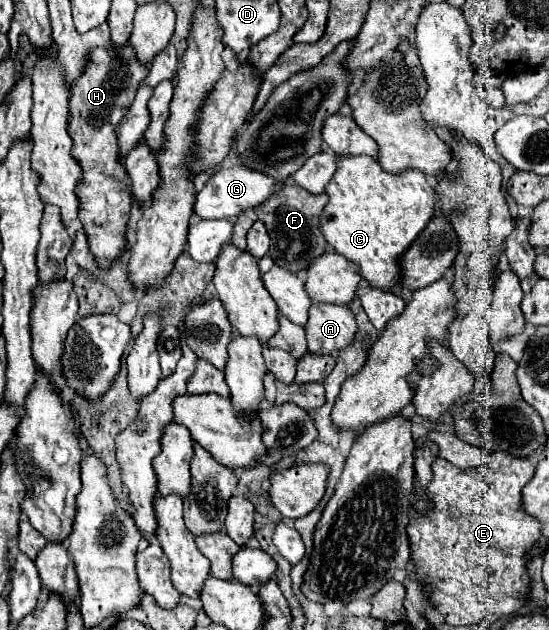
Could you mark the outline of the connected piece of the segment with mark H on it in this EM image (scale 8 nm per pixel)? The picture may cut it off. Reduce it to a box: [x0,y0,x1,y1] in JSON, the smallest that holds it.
[69,45,147,269]

